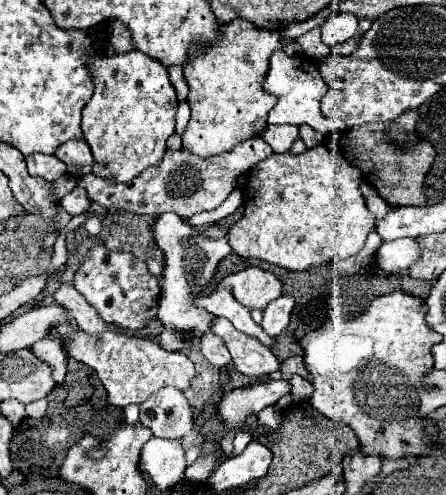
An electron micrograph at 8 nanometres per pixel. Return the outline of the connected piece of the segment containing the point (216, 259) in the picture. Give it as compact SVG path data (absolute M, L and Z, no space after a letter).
M163 213L151 225L151 229L153 229L153 239L157 247L165 255L163 273L161 273L163 283L159 283L163 285L159 313L157 313L157 319L163 323L159 345L167 351L183 351L187 347L193 347L193 341L205 335L215 321L215 315L197 307L195 299L213 279L221 259L229 255L229 243L227 243L227 237L221 237L221 239L205 237L197 227L179 219L175 213Z

